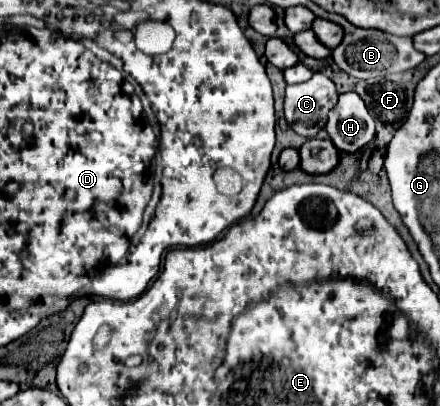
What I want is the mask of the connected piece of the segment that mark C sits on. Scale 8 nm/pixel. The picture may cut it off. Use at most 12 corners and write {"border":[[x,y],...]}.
{"border":[[316,72],[286,86],[286,122],[314,138],[324,128],[338,92]]}

